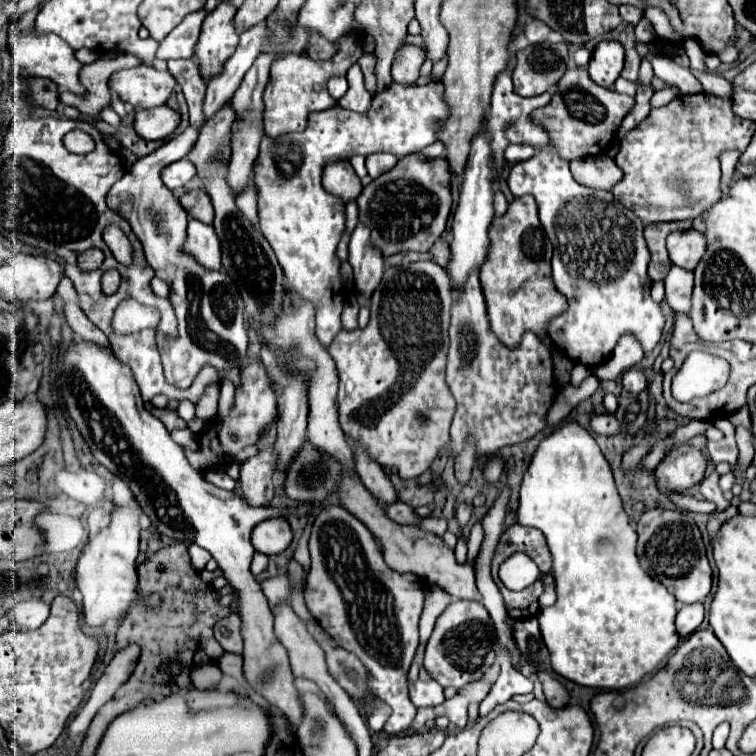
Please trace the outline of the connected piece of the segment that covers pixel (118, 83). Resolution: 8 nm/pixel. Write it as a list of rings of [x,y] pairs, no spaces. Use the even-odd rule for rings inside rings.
[[[137,65],[133,69],[121,69],[113,73],[109,87],[123,103],[139,109],[153,109],[167,103],[175,89],[175,79],[169,71]]]

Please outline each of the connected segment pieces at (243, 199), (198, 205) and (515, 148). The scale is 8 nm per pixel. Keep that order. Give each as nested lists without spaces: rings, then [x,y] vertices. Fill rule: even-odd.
[[[253,181],[249,183],[249,189],[245,193],[241,193],[237,197],[237,209],[241,209],[241,213],[245,213],[245,217],[249,217],[249,221],[257,223],[257,191],[253,187]]]
[[[201,189],[197,191],[189,191],[183,199],[181,199],[181,207],[195,219],[203,221],[203,223],[213,223],[213,205],[209,201],[209,195]]]
[[[509,145],[509,149],[505,151],[505,159],[509,163],[519,163],[519,161],[527,161],[529,157],[533,157],[535,149],[529,145]]]

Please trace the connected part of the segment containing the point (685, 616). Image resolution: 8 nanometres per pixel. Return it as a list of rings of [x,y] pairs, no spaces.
[[[701,603],[679,605],[675,625],[677,625],[677,633],[679,633],[681,637],[691,635],[701,623],[703,623],[703,605],[701,605]]]

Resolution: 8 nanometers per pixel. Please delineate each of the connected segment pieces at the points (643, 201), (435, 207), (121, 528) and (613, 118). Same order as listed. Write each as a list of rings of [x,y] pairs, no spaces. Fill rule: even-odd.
[[[679,95],[669,105],[661,109],[651,109],[651,113],[621,139],[621,151],[615,157],[615,163],[623,171],[623,179],[613,187],[613,195],[627,209],[633,209],[637,217],[645,223],[659,221],[685,221],[695,219],[705,213],[711,205],[715,205],[721,197],[719,179],[721,179],[721,163],[719,155],[723,151],[739,151],[743,153],[753,137],[753,121],[741,119],[733,113],[731,97],[717,95]]]
[[[417,153],[399,159],[397,165],[389,173],[383,173],[381,177],[373,179],[357,197],[359,221],[371,229],[371,245],[375,249],[379,249],[383,257],[389,257],[395,253],[405,253],[405,251],[417,251],[417,253],[429,251],[431,245],[445,231],[445,223],[447,223],[449,211],[451,211],[449,181],[451,181],[451,173],[449,173],[447,161],[443,157],[427,159]]]
[[[133,499],[129,505],[113,507],[109,511],[109,525],[103,527],[77,559],[77,587],[83,593],[83,613],[89,627],[101,627],[109,619],[127,615],[129,607],[137,601],[137,571],[135,559],[139,553],[139,511]]]
[[[571,67],[557,83],[557,91],[549,105],[533,111],[533,123],[541,125],[551,139],[553,149],[567,161],[577,157],[595,157],[605,151],[609,141],[615,137],[623,117],[633,109],[635,99],[629,95],[615,93],[613,89],[599,87],[591,81],[587,69]]]

